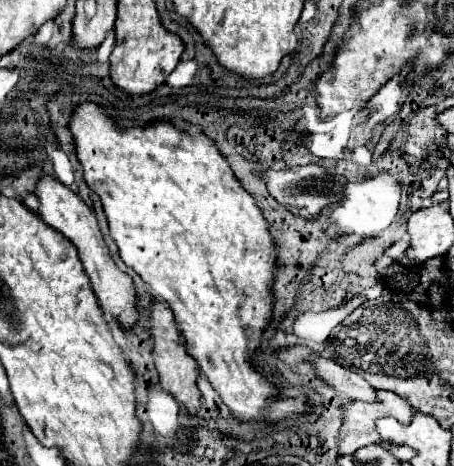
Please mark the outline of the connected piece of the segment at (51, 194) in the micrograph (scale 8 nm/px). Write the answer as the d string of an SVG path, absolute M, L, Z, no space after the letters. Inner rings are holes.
M43 177L37 183L37 197L41 203L41 219L53 227L55 231L63 233L75 247L79 253L79 259L85 267L85 273L91 279L91 285L95 289L95 295L99 299L101 309L111 315L123 329L131 331L137 321L139 321L139 311L137 311L137 289L133 285L133 279L119 271L119 267L115 265L115 261L109 255L109 247L103 241L103 235L99 231L97 219L91 213L91 209L81 201L79 195L75 195L73 191L69 191L61 181L53 179L53 177Z

